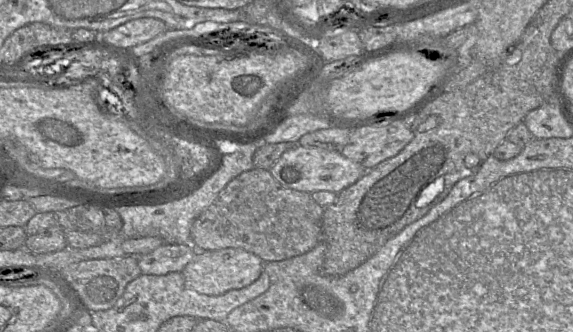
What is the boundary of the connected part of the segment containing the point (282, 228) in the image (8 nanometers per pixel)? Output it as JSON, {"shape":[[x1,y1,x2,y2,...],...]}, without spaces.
{"shape":[[248,169,232,176,217,194,213,201,200,213,191,227,190,244,196,250,218,250,223,248,242,248,257,255,264,263,270,261,281,261,298,255,302,255,313,249,320,242,320,221,323,214,323,207,315,202,311,193,282,187,272,176,269,170]]}

